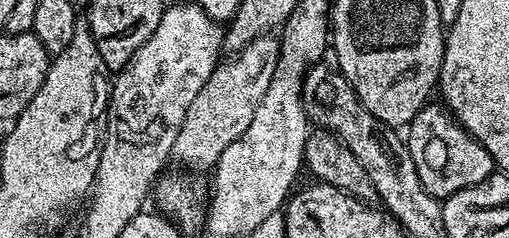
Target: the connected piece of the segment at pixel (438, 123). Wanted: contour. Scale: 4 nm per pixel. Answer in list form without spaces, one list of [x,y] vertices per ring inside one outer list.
[[[440,102],[425,104],[422,111],[407,125],[406,143],[410,150],[410,158],[414,158],[414,167],[418,170],[418,178],[422,178],[422,186],[431,196],[443,198],[458,190],[466,190],[466,186],[474,186],[488,176],[493,175],[492,155],[475,140],[456,120],[456,117]]]

